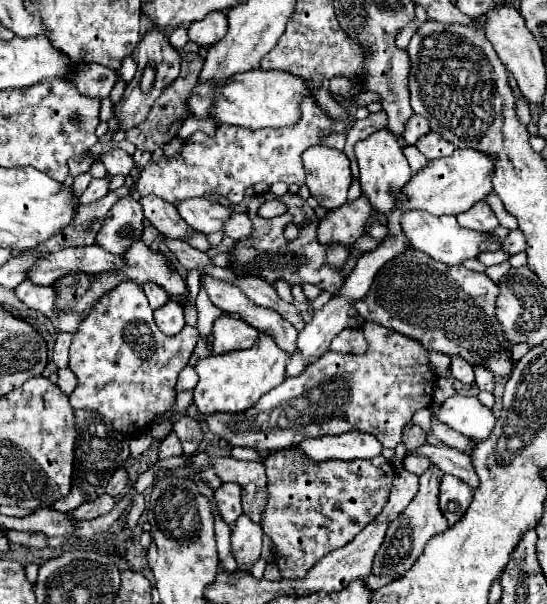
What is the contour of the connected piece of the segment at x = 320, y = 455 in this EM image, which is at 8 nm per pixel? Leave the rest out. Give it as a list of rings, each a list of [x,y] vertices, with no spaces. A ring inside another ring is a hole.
[[[345,432],[337,436],[321,436],[317,440],[303,440],[299,446],[307,458],[315,462],[323,460],[357,460],[357,458],[375,458],[381,454],[381,442],[367,432]]]

